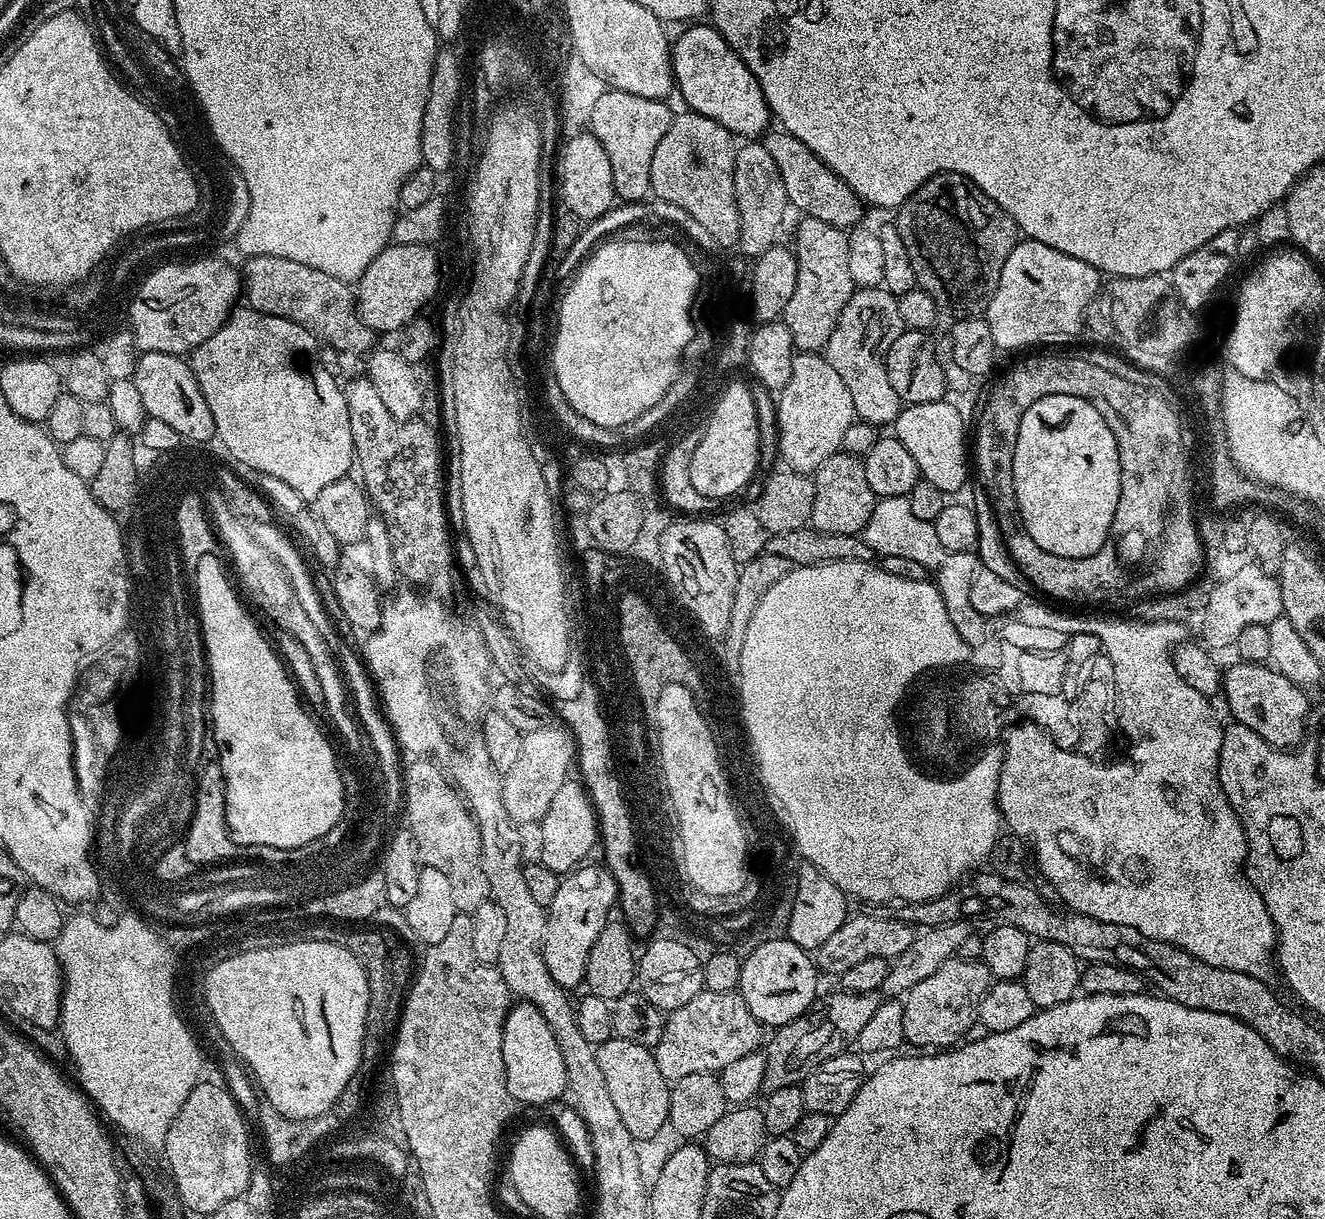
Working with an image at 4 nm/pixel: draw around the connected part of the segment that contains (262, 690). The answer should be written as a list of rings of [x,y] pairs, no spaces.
[[[206,555],[197,563],[194,571],[196,577],[195,600],[204,608],[204,626],[207,629],[208,646],[211,648],[212,668],[215,673],[216,687],[216,730],[217,736],[222,739],[228,750],[234,750],[234,816],[228,822],[242,822],[242,834],[237,838],[236,843],[241,846],[251,846],[261,850],[279,850],[283,848],[294,848],[306,846],[308,842],[314,842],[316,838],[326,835],[328,831],[338,822],[344,808],[344,782],[340,777],[340,768],[337,764],[337,753],[330,743],[329,737],[324,737],[324,732],[308,717],[309,709],[302,703],[301,693],[293,683],[284,661],[277,655],[276,649],[269,641],[269,637],[264,632],[260,633],[260,628],[248,617],[246,609],[240,605],[240,600],[236,597],[236,592],[232,589],[232,584],[228,581],[228,576],[224,573],[224,568],[220,565],[219,555]]]

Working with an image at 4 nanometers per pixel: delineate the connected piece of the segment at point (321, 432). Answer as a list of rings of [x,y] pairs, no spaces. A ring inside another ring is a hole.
[[[249,306],[237,307],[228,317],[228,321],[213,336],[206,338],[206,342],[202,342],[202,346],[198,346],[190,353],[190,363],[194,378],[202,390],[202,398],[206,398],[206,406],[210,406],[210,414],[214,414],[216,436],[218,440],[224,443],[225,450],[238,463],[253,468],[256,474],[260,476],[282,478],[282,482],[287,482],[293,490],[298,490],[298,494],[302,494],[302,498],[309,502],[314,502],[318,498],[318,493],[325,486],[330,486],[330,482],[343,480],[351,473],[348,471],[353,471],[354,453],[352,450],[352,435],[350,434],[350,414],[346,410],[344,389],[338,383],[337,377],[326,374],[326,370],[322,370],[317,339],[307,333],[301,326],[298,326],[297,322],[256,312]]]

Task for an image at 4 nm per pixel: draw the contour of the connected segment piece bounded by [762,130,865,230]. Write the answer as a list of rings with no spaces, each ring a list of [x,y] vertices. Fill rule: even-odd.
[[[772,130],[763,137],[762,147],[770,158],[774,158],[774,166],[778,166],[780,184],[786,190],[788,203],[805,217],[813,216],[835,228],[851,230],[861,223],[865,205],[859,196],[850,190],[848,183],[837,176],[832,169],[826,167],[818,157],[798,138],[794,138],[783,130]]]

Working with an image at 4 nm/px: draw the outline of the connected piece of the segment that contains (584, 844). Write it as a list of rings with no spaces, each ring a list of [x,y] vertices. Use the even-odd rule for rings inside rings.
[[[569,778],[556,791],[551,799],[550,808],[538,823],[540,829],[539,863],[558,874],[567,874],[581,867],[598,844],[596,811],[592,808],[592,799],[579,779]]]

